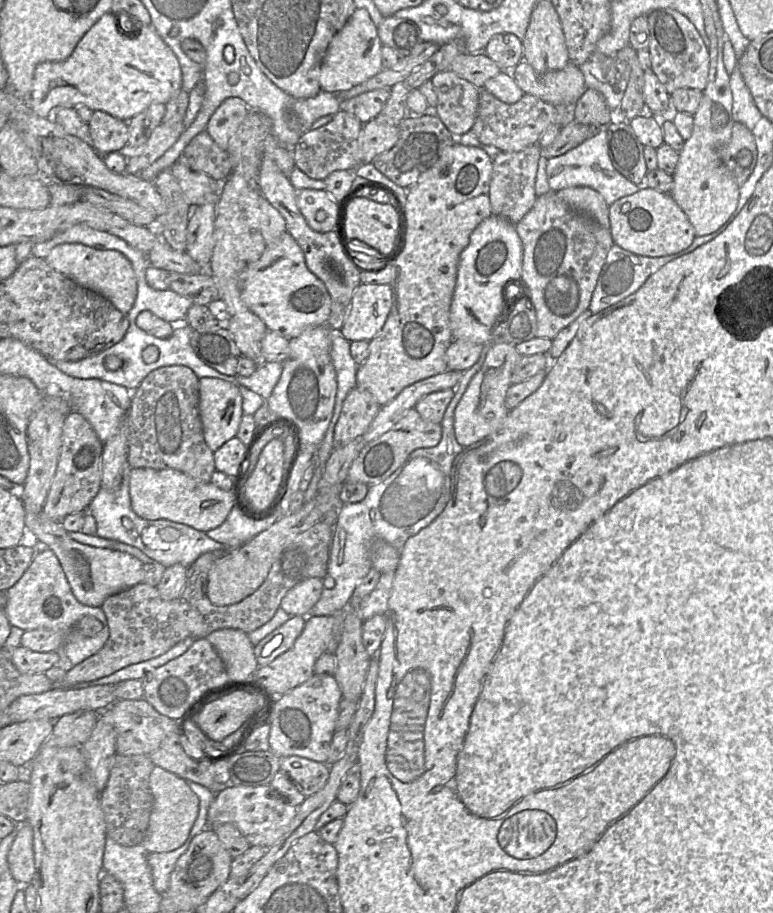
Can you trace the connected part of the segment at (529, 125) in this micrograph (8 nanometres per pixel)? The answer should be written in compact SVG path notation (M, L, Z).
M480 88L477 114L470 131L484 145L494 146L503 152L518 152L538 144L540 136L552 123L559 123L559 113L550 103L531 94L523 94L516 103L506 104Z

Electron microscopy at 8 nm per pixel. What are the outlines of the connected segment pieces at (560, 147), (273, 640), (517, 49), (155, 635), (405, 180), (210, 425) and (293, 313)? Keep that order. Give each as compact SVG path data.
M567 120L554 141L549 146L541 148L541 156L550 159L563 155L589 137L594 136L598 129L599 127L585 125L575 120Z
M291 616L284 624L255 645L254 654L258 666L269 664L277 656L287 651L303 631L305 622L306 616Z
M512 33L495 34L483 53L494 61L501 71L511 71L523 59L522 40Z
M318 521L309 529L297 534L295 538L281 550L272 563L263 583L253 593L234 604L217 606L213 604L206 595L208 573L217 558L226 551L203 553L189 565L186 569L185 586L181 594L173 600L163 600L156 587L144 582L109 596L101 605L109 627L108 640L97 653L66 672L62 682L55 683L56 686L73 687L82 682L93 681L109 676L129 665L155 658L167 652L175 644L187 637L195 639L205 638L211 632L221 628L239 629L247 634L256 630L274 616L280 607L282 598L292 587L308 578L317 577L323 579L326 576L331 536L332 526L322 521Z
M433 111L423 115L407 115L398 124L399 138L388 151L374 157L372 164L397 185L408 188L415 184L421 173L438 160L442 151L456 142L446 126Z
M200 378L198 408L204 440L213 452L236 437L243 416L242 396L236 385L218 378Z
M287 231L266 245L261 257L242 272L241 298L248 309L263 321L267 330L279 332L288 339L300 336L308 328L326 325L331 311L331 298L324 283L308 270L301 248Z

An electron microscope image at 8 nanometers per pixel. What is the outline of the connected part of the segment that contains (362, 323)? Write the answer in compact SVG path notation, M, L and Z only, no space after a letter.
M360 283L353 292L340 332L349 342L370 341L383 327L391 306L390 284Z

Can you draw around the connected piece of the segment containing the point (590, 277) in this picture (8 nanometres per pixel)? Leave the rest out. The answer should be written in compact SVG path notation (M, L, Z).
M554 191L539 196L515 228L523 245L520 284L529 290L536 311L536 337L552 340L589 308L614 242L609 229L570 207Z

